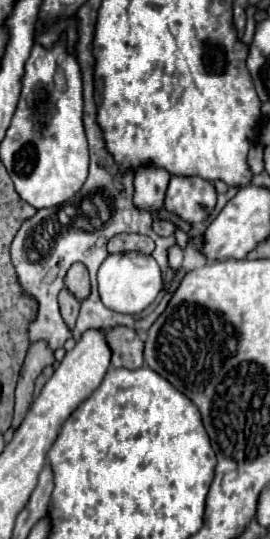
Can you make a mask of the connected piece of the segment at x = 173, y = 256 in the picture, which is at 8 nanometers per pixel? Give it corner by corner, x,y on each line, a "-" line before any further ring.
177,243
170,247
168,251
168,262
173,273
181,269
183,257
183,251
179,248

